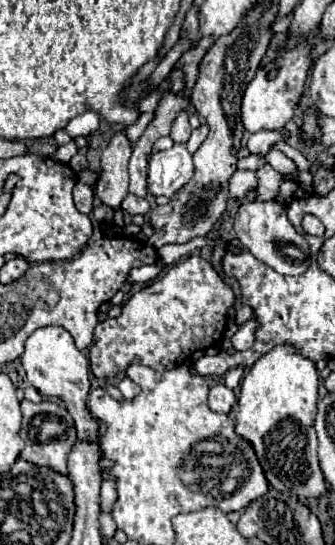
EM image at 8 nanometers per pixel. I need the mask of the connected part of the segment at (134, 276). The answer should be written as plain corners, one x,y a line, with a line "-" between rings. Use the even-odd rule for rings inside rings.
157,262
157,264
153,264
153,266
139,266
139,268
133,268
131,272
129,272
129,282
131,284
145,284
145,282
151,282
151,280
155,280
157,276
159,276
159,272
161,272
161,264

